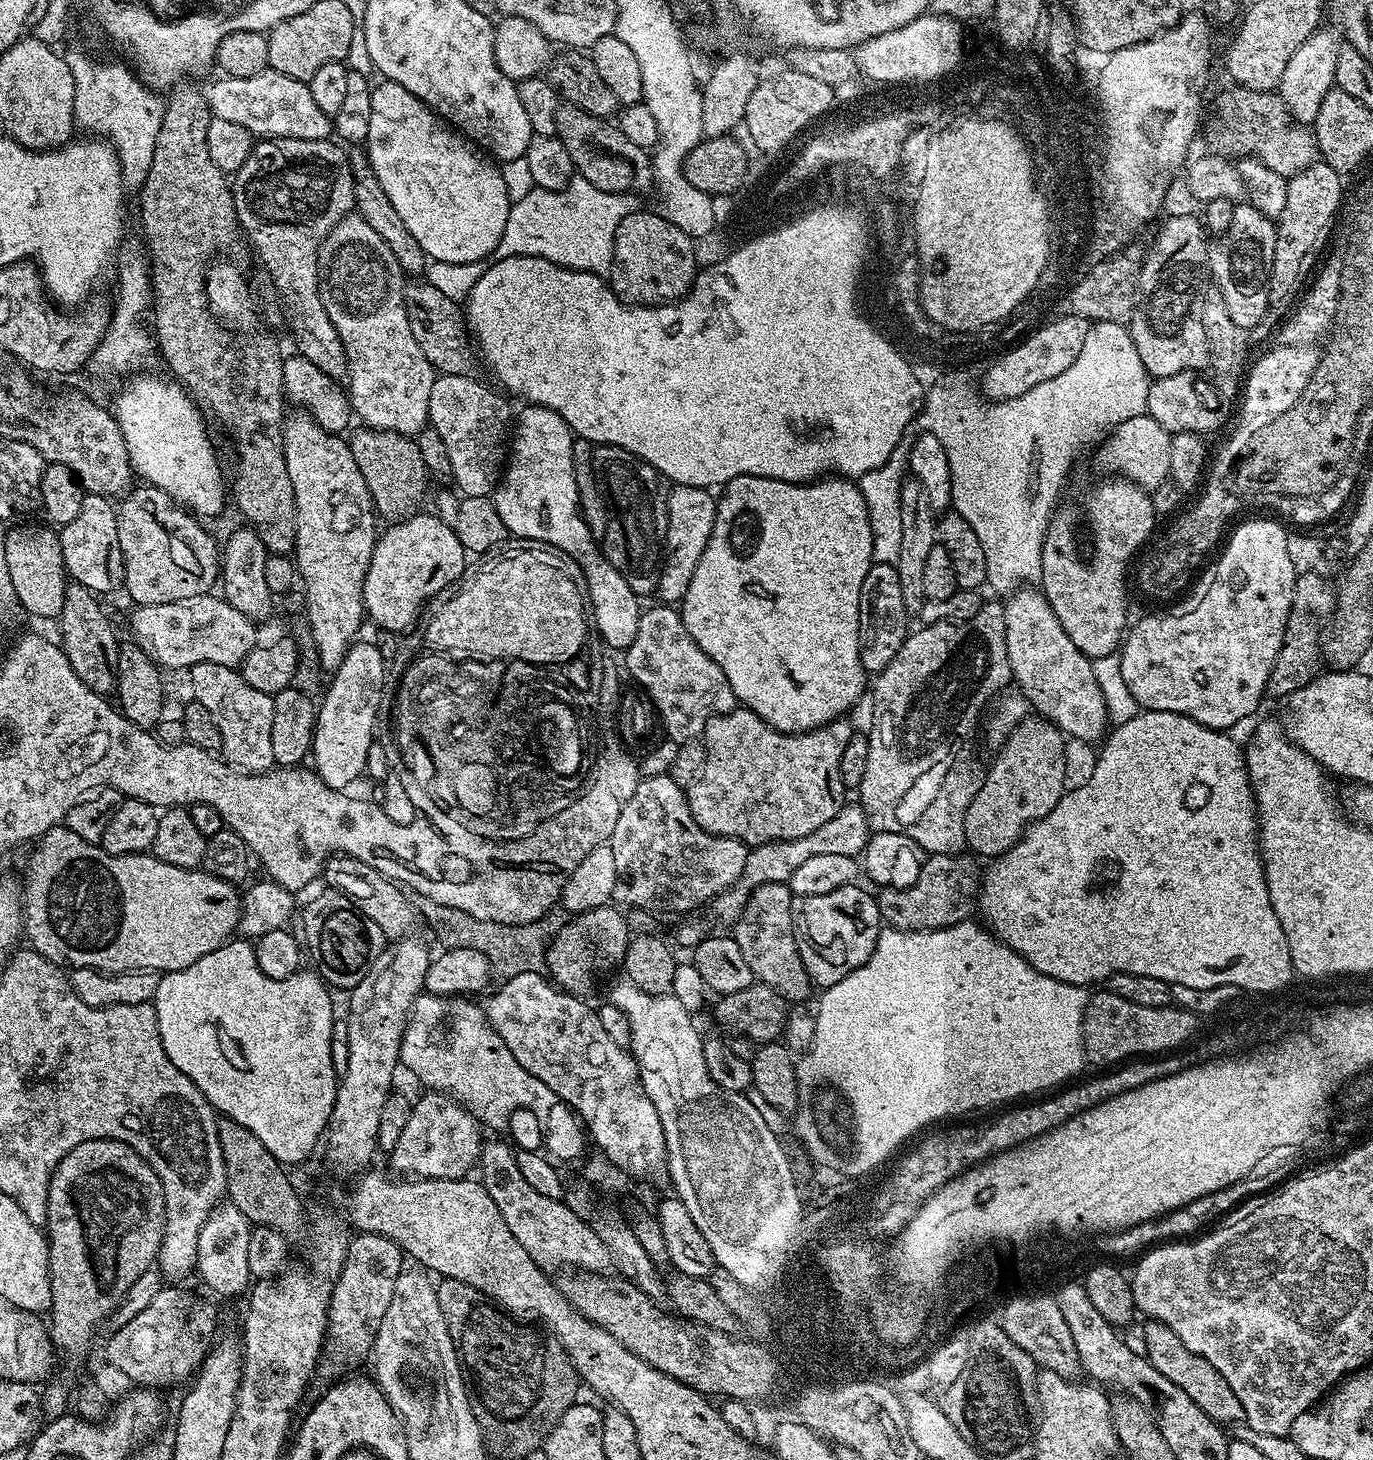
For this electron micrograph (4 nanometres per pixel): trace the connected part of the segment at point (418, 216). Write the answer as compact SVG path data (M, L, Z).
M384 80L372 89L366 155L378 182L382 182L382 190L386 190L394 210L398 210L398 218L402 218L406 230L414 234L429 261L469 264L491 257L502 238L502 230L506 230L510 207L501 165L393 80Z

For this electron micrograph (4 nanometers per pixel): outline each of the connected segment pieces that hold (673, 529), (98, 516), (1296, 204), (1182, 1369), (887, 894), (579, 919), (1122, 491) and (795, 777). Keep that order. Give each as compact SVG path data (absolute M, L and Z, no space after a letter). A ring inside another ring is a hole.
M677 484L668 490L668 533L664 539L664 558L660 569L660 586L658 596L664 602L679 602L684 599L686 590L690 590L690 578L694 578L694 570L698 566L698 558L702 558L702 550L706 550L706 542L710 542L714 530L717 497L706 488Z
M85 494L77 516L58 532L67 575L97 594L119 589L124 582L124 559L122 546L118 546L116 509L117 505L107 496Z
M1323 162L1306 166L1298 174L1287 177L1286 210L1275 221L1274 265L1276 268L1308 268L1315 247L1323 243L1324 233L1331 223L1332 210L1336 207L1339 172Z
M1157 1320L1156 1326L1161 1326L1160 1340L1154 1340L1154 1344L1152 1340L1142 1340L1143 1355L1147 1356L1154 1370L1170 1378L1170 1382L1174 1382L1174 1386L1179 1386L1197 1404L1198 1410L1206 1413L1214 1423L1221 1426L1241 1423L1244 1419L1242 1402L1238 1402L1234 1390L1230 1390L1230 1382L1226 1382L1226 1378L1222 1378L1222 1374L1218 1374L1218 1370L1214 1370L1214 1366L1210 1366L1206 1358L1194 1354L1194 1350L1190 1350L1190 1346L1186 1346L1186 1342L1182 1342L1182 1338L1178 1338L1178 1334L1170 1330L1170 1326Z
M932 854L925 859L924 865L922 866L922 870L920 871L920 877L918 878L918 882L914 882L914 886L910 886L909 888L882 888L879 889L878 892L878 903L880 906L880 918L881 921L887 927L897 928L898 930L902 930L903 932L925 932L926 930L934 930L935 928L949 928L950 926L954 926L958 922L962 922L963 920L969 919L973 915L974 909L978 904L978 885L982 880L982 868L981 865L976 865L977 861L973 859L971 855L968 854Z
M612 905L595 907L594 910L575 913L569 921L559 930L553 938L551 950L546 957L545 971L549 974L551 981L565 992L572 995L586 996L597 984L598 980L610 973L614 968L619 969L623 963L631 940L630 924L626 916L622 916Z
M1104 478L1093 488L1081 494L1080 500L1061 499L1052 513L1046 538L1042 546L1042 566L1038 575L1038 584L1044 596L1050 602L1062 630L1070 634L1070 642L1082 650L1089 660L1101 660L1117 655L1129 627L1128 588L1124 585L1124 575L1128 572L1128 563L1132 555L1144 544L1144 539L1158 523L1158 517L1152 508L1151 495L1139 488L1133 480L1123 478Z
M743 706L710 718L702 737L706 766L702 766L702 774L686 788L694 822L710 834L729 836L749 846L774 844L777 840L793 840L811 834L818 826L830 822L846 803L840 767L846 742L850 742L853 734L854 728L848 718L831 720L809 732L780 732Z

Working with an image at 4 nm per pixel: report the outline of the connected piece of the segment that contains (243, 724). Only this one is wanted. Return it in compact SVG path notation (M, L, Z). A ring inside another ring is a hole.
M198 662L191 668L190 676L191 695L210 712L221 735L218 748L223 759L233 768L249 774L269 771L276 764L274 746L270 742L270 722L274 722L272 696L262 690L254 690L254 686L244 681L236 668L214 662Z

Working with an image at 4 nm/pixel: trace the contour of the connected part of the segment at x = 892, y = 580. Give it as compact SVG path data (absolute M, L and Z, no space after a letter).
M873 562L870 570L866 570L866 578L862 582L860 595L860 657L864 663L864 671L868 674L878 674L894 662L898 650L902 650L907 638L908 605L902 598L902 582L898 582L898 570L894 564L878 564Z

